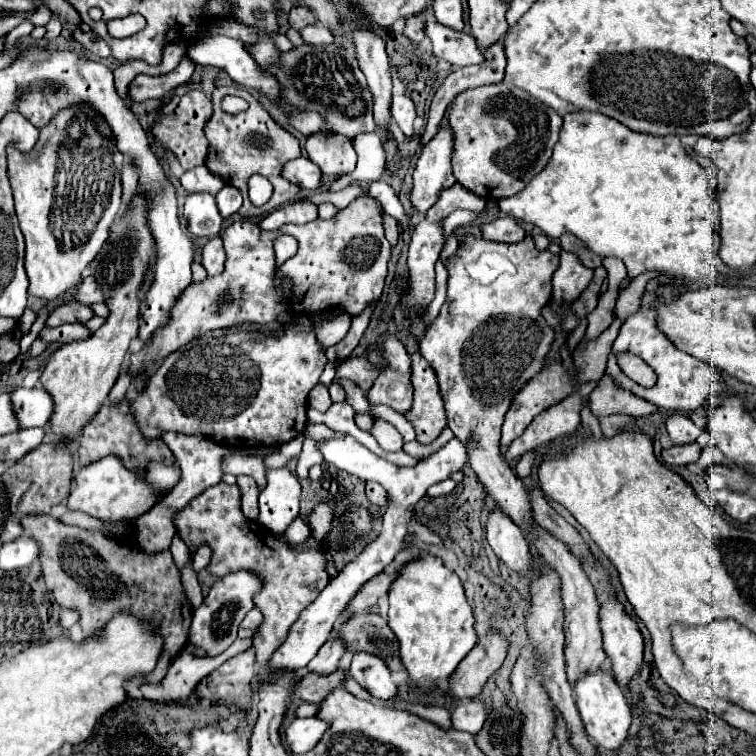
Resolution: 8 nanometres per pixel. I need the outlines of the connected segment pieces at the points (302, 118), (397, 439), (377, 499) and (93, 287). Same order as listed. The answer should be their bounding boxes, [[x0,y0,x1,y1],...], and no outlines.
[[288,111,322,135],[370,419,402,451],[365,481,387,506],[74,277,102,303]]

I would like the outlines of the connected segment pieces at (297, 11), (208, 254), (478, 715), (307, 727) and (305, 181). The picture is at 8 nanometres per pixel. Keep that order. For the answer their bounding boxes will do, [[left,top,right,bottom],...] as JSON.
[[288,7,316,29],[202,237,226,275],[452,701,486,733],[284,717,328,755],[282,157,322,191]]

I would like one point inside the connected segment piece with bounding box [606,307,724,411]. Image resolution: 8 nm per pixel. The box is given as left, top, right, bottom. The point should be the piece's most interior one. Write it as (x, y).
(684, 383)

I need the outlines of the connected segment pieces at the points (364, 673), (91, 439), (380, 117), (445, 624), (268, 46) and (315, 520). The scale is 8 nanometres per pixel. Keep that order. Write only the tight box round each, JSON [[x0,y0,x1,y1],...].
[[350,655,398,701],[78,399,176,475],[354,29,392,139],[388,555,478,693],[248,39,280,67],[310,499,334,539]]

